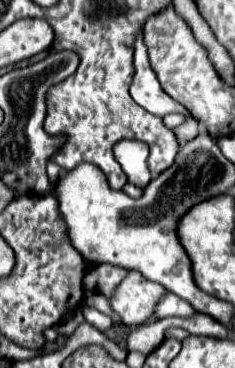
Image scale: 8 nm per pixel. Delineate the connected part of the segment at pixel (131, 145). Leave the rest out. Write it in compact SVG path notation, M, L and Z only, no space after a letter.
M123 139L113 147L115 159L119 161L119 165L123 167L127 179L145 189L149 185L149 181L153 179L149 165L147 165L147 157L149 157L149 147L147 143L135 141L135 139Z

